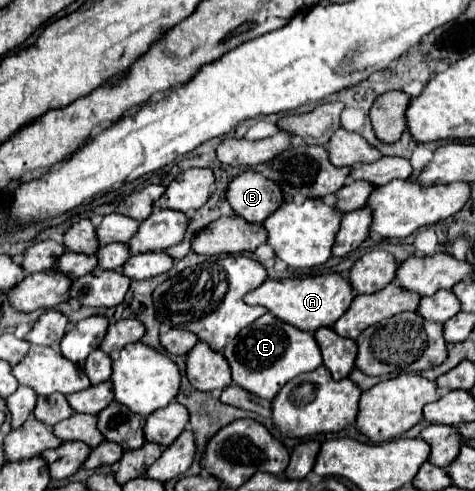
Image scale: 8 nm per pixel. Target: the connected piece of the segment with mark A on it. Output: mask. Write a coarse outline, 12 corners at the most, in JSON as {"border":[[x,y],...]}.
{"border":[[340,274],[266,280],[244,296],[278,320],[332,326],[354,292]]}

